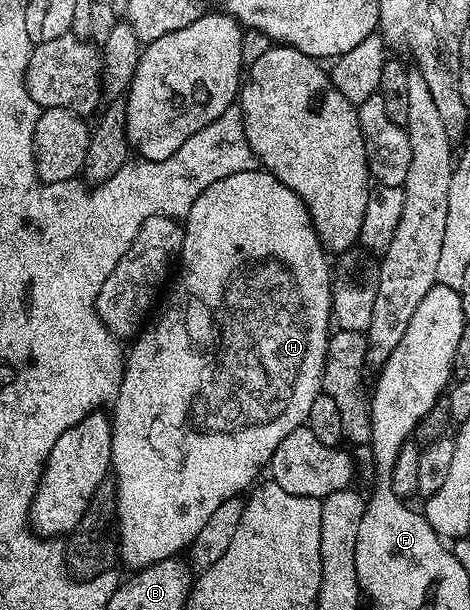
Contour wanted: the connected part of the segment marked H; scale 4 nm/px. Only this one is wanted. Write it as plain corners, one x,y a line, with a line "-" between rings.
256,170
254,172
238,172
237,174
229,174
229,178
221,178
220,180
212,180
209,187
196,200
191,201
191,209
188,210
183,224
183,251
181,253
183,259
183,269
179,272
179,277
170,285
171,293
167,296
167,305
159,312
159,317
155,320
155,325
144,327
142,331
134,337
135,345
129,348
125,356
123,365
123,381
119,387
119,393
115,396
113,407
115,413
110,413
111,433
113,434
113,446
111,447
111,467
113,469
113,479
115,481
115,509
119,512
119,554
122,563
128,564
128,569
138,570
140,568
148,568
150,564
156,564
162,560
170,560
178,557
182,550
190,549
193,538
197,534
197,530
201,530
201,526
205,526
205,522
209,519
209,514
213,514
213,510
217,510
217,506
221,506
221,502
229,502
229,498
234,496
242,497
260,479
259,471
266,469
270,465
273,454
277,450
277,446
281,446
281,442
285,442
285,438
289,438
289,434
293,434
293,430
304,427
307,423
307,415
313,406
313,398
320,396
323,390
323,371
325,370
325,362
327,358
327,341
329,333
333,328
333,275
331,276
331,264
328,253
320,242
319,236
315,233
315,227
311,221
309,210
305,206
305,202
293,190
289,190
289,186
282,184
271,172
266,170

